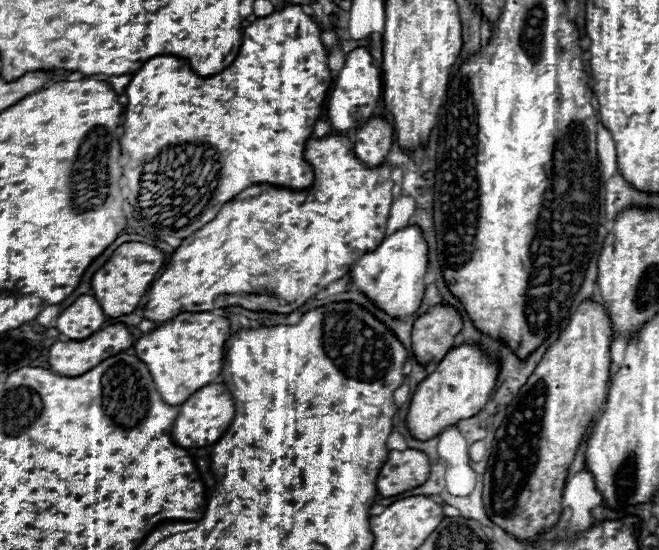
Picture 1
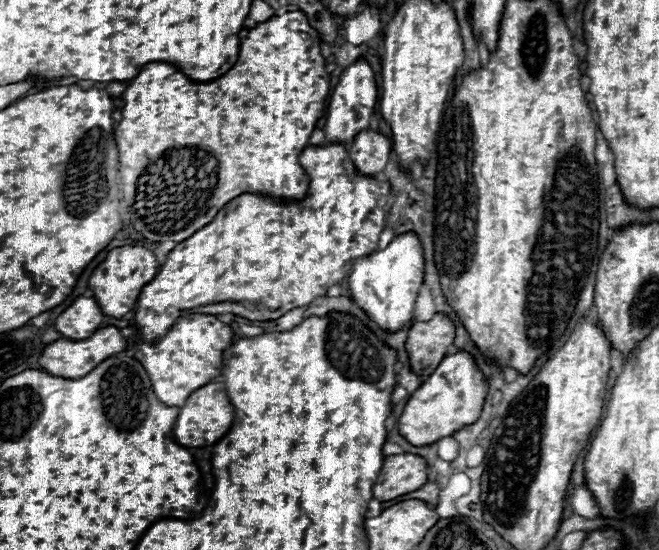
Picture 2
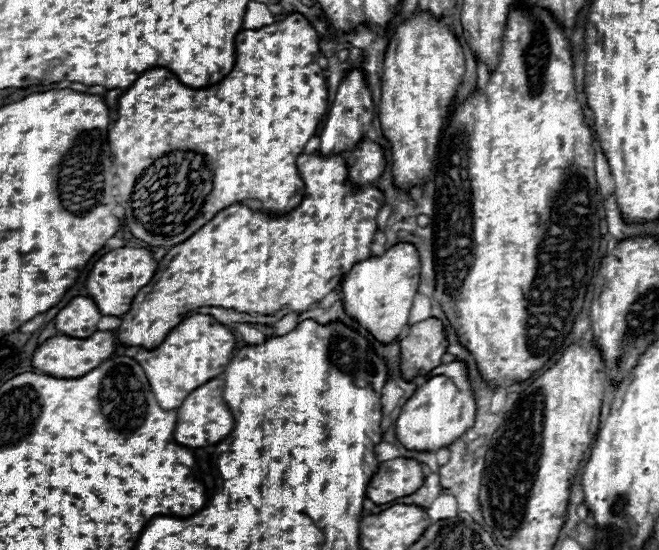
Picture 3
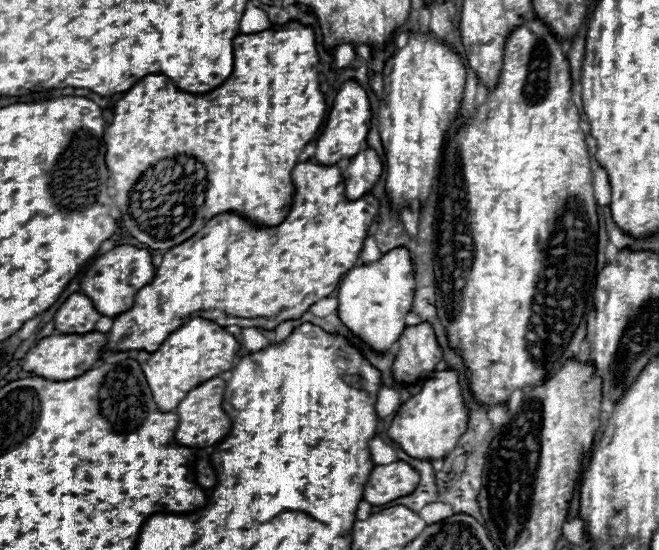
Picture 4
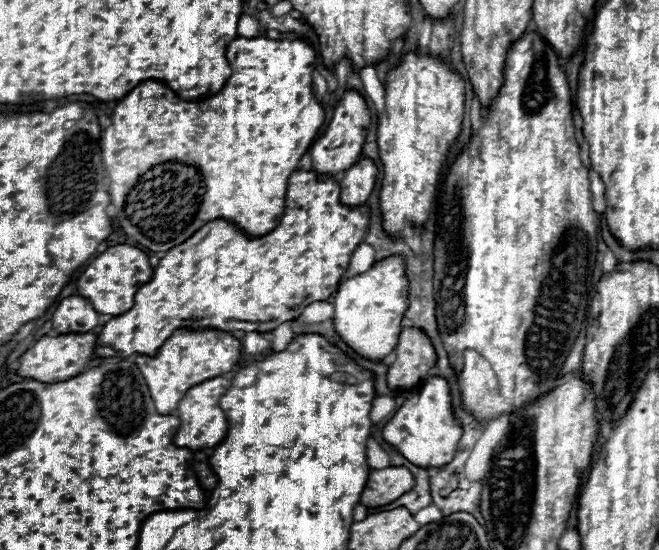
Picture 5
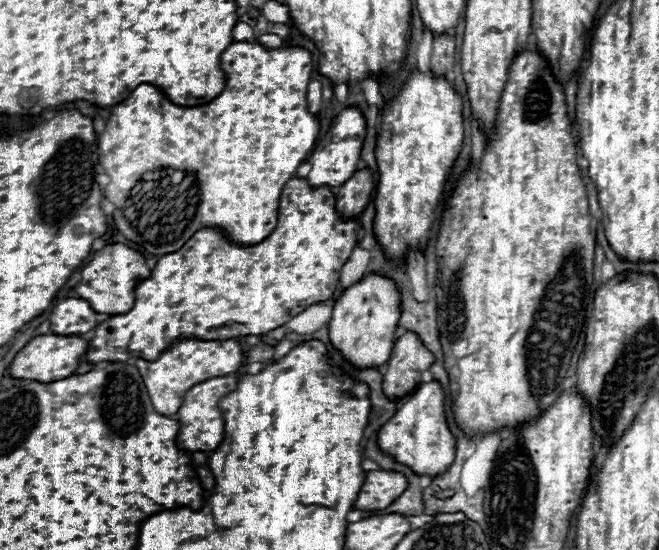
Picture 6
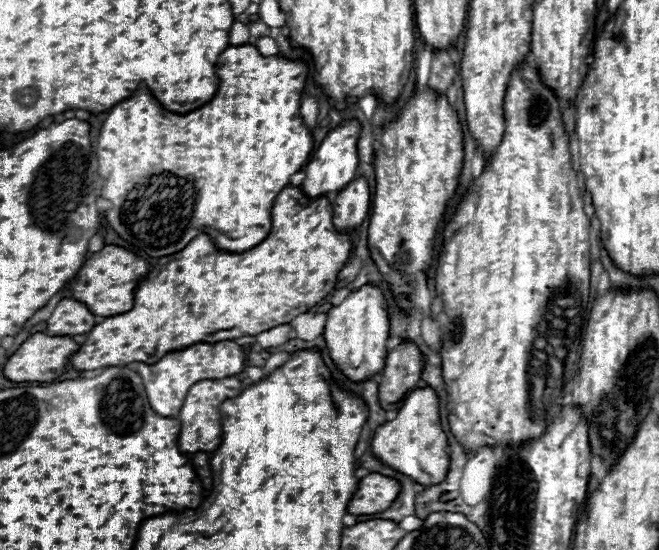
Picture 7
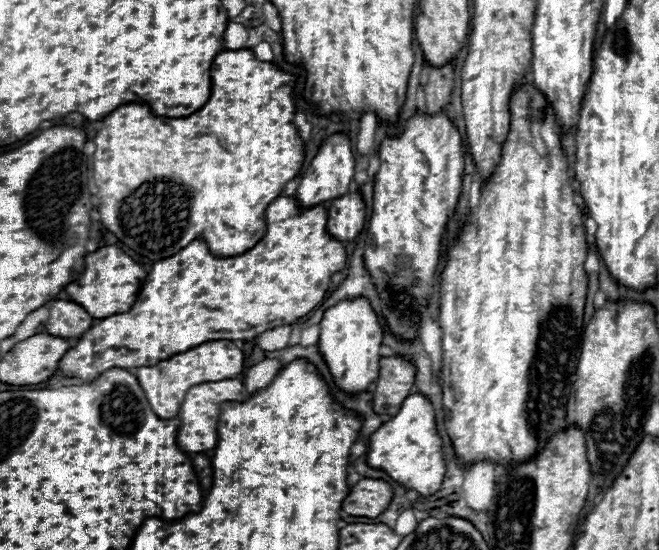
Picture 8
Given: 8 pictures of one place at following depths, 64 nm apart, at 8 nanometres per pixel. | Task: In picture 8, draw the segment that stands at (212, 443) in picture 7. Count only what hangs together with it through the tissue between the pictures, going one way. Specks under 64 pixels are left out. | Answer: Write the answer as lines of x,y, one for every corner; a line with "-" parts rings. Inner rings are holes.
230,378
230,380
222,380
222,382
202,382
202,384
192,386
186,392
186,398
184,398
180,412
178,412
178,420
180,420
178,446
184,448
184,452
208,452
208,450
212,450
218,442
218,418
220,418
222,402
240,400
246,396
248,396
248,392
246,392
242,380
238,380
238,378

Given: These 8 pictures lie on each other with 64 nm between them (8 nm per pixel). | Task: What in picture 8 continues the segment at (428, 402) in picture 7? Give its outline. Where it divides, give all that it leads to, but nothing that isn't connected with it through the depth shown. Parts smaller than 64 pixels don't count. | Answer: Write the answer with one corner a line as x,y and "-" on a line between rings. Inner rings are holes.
410,394
402,402
400,412
370,436
368,464
372,468
384,470
392,480
402,482
408,490
418,490
420,496
428,496
430,492
436,492
440,488
446,472
442,458
442,438
436,430
432,402
424,394

